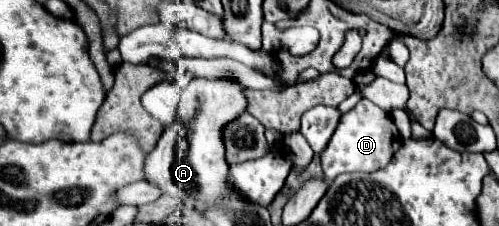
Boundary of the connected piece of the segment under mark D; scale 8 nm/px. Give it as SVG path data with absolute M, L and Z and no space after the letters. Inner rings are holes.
M359 100L347 114L341 116L335 134L329 140L329 146L321 154L323 176L331 184L339 174L345 172L377 172L389 164L393 154L401 146L401 136L389 116L369 100Z

